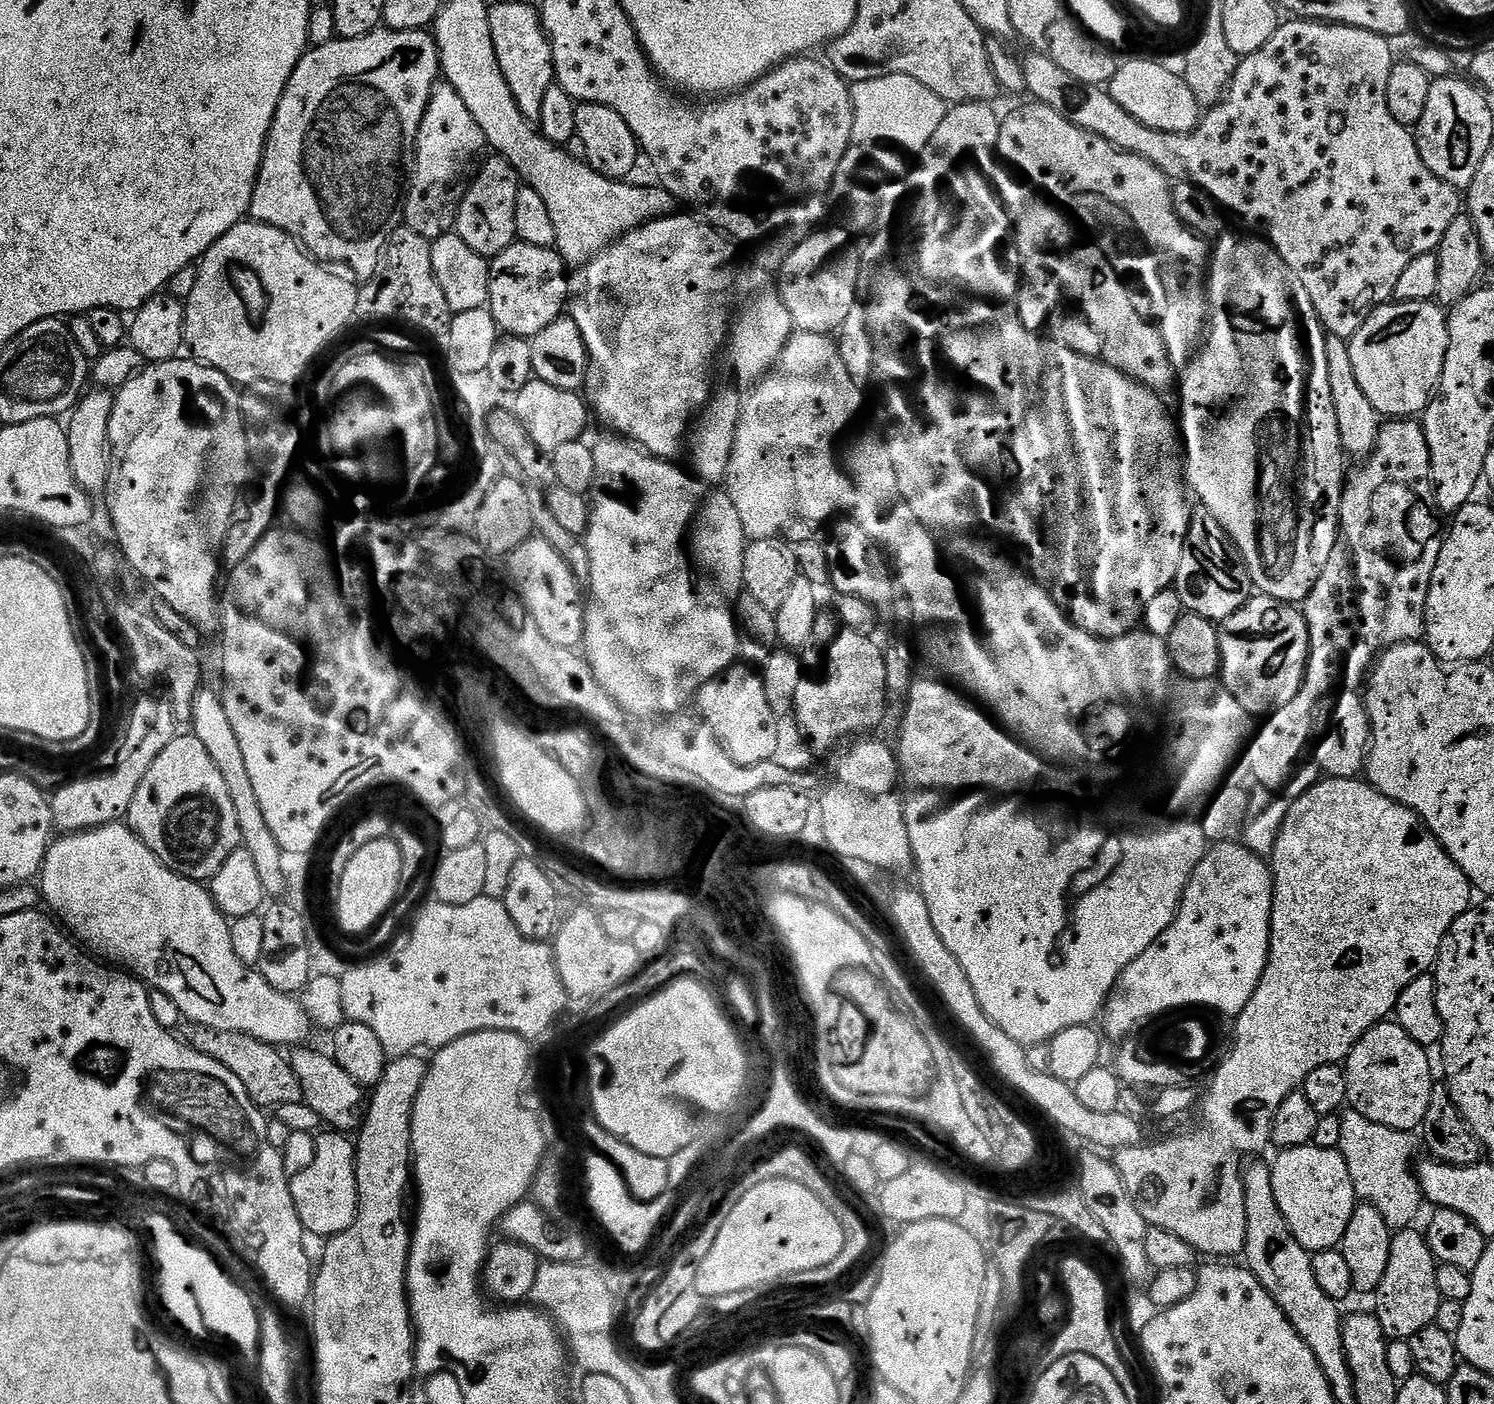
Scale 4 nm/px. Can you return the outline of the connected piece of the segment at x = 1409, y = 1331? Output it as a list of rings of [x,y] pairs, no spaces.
[[[1409,1226],[1393,1235],[1390,1262],[1386,1262],[1386,1274],[1382,1274],[1380,1287],[1374,1293],[1374,1315],[1380,1319],[1382,1330],[1389,1341],[1409,1341],[1414,1334],[1418,1334],[1418,1330],[1436,1323],[1442,1299],[1436,1277],[1437,1258],[1430,1250],[1425,1233],[1416,1230]]]

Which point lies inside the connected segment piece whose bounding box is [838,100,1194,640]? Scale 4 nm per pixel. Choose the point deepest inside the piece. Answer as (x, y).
(1008, 446)

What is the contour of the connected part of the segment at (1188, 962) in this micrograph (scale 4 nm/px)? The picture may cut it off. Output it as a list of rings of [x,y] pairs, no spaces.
[[[1240,842],[1212,844],[1204,853],[1202,862],[1198,862],[1186,886],[1174,922],[1170,922],[1168,929],[1149,948],[1142,950],[1142,954],[1138,954],[1130,966],[1126,966],[1116,987],[1108,995],[1108,1003],[1104,1005],[1102,1013],[1103,1035],[1107,1039],[1109,1036],[1117,1042],[1123,1041],[1141,1026],[1160,1018],[1155,1016],[1163,1012],[1175,1013],[1177,1010],[1197,1008],[1215,1010],[1228,1018],[1239,1016],[1246,1002],[1254,998],[1258,982],[1262,982],[1262,974],[1266,970],[1272,941],[1273,902],[1274,881],[1269,861],[1265,857],[1254,854]]]

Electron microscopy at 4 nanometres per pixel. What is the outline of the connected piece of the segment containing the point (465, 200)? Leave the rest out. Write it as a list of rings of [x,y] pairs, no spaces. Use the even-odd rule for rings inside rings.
[[[489,155],[479,165],[466,194],[460,199],[460,209],[456,212],[455,235],[460,236],[462,242],[470,246],[470,250],[485,258],[497,256],[511,244],[517,243],[514,210],[521,186],[520,175],[516,173],[514,166],[510,166],[505,156]]]

